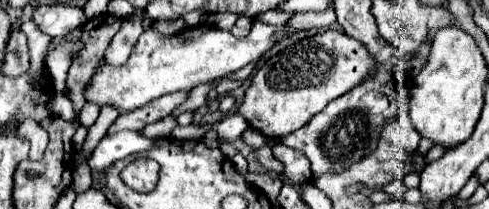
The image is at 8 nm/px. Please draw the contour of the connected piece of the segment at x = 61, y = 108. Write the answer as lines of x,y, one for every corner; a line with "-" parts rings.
62,93
54,95
54,99
50,101
50,111
52,111
52,115
58,115
58,117
62,117
66,121
72,121
76,117
72,101
68,97
64,97

